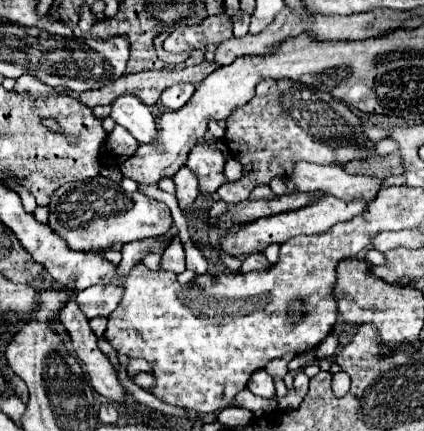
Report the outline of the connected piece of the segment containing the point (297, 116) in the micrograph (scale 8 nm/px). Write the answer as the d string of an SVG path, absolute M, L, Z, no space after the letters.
M263 80L257 84L257 94L227 118L225 144L231 156L241 162L243 178L241 182L225 184L217 194L233 204L249 200L257 186L269 184L273 176L289 176L291 168L301 160L343 166L353 160L379 156L375 152L377 142L369 140L361 126L361 118L327 92L317 92L291 80Z

